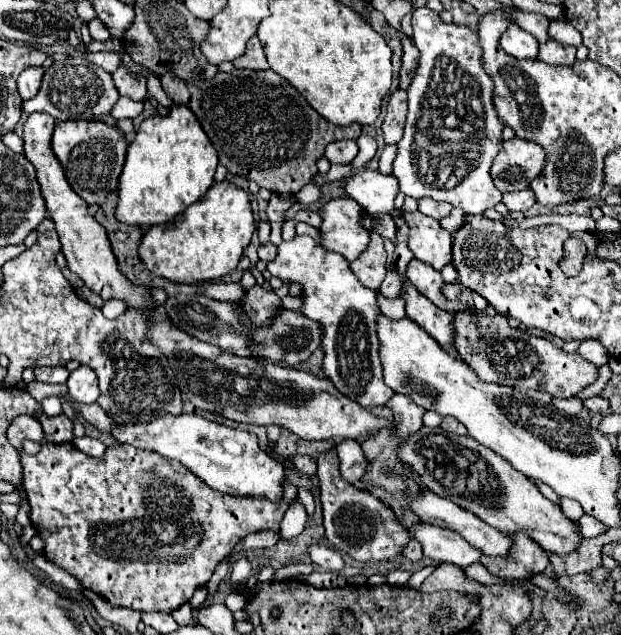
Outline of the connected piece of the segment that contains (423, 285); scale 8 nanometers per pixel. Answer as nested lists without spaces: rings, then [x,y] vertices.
[[[411,259],[411,263],[407,265],[407,279],[427,299],[431,299],[437,307],[441,307],[441,309],[445,309],[449,313],[471,310],[468,305],[461,303],[459,300],[451,301],[443,297],[443,293],[441,293],[443,277],[441,277],[441,273],[435,271],[435,267],[429,267],[429,263],[421,263],[419,259]]]

